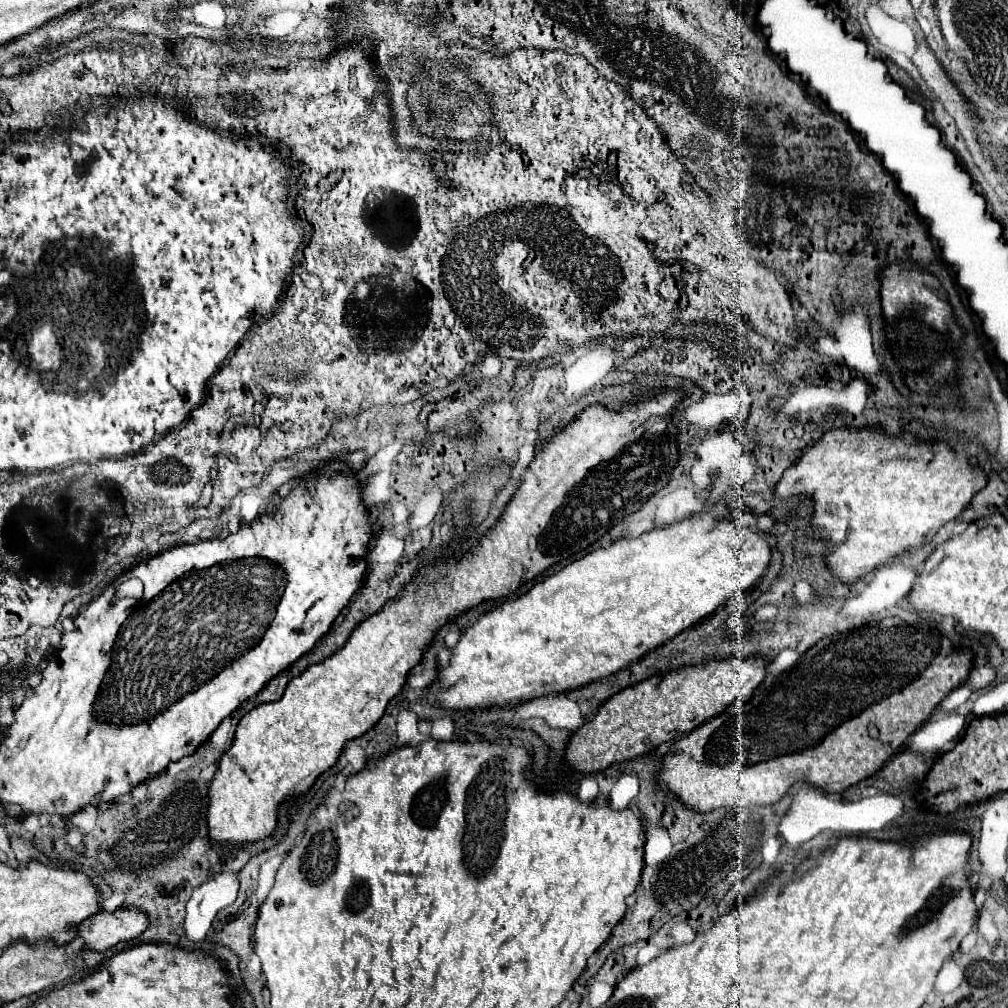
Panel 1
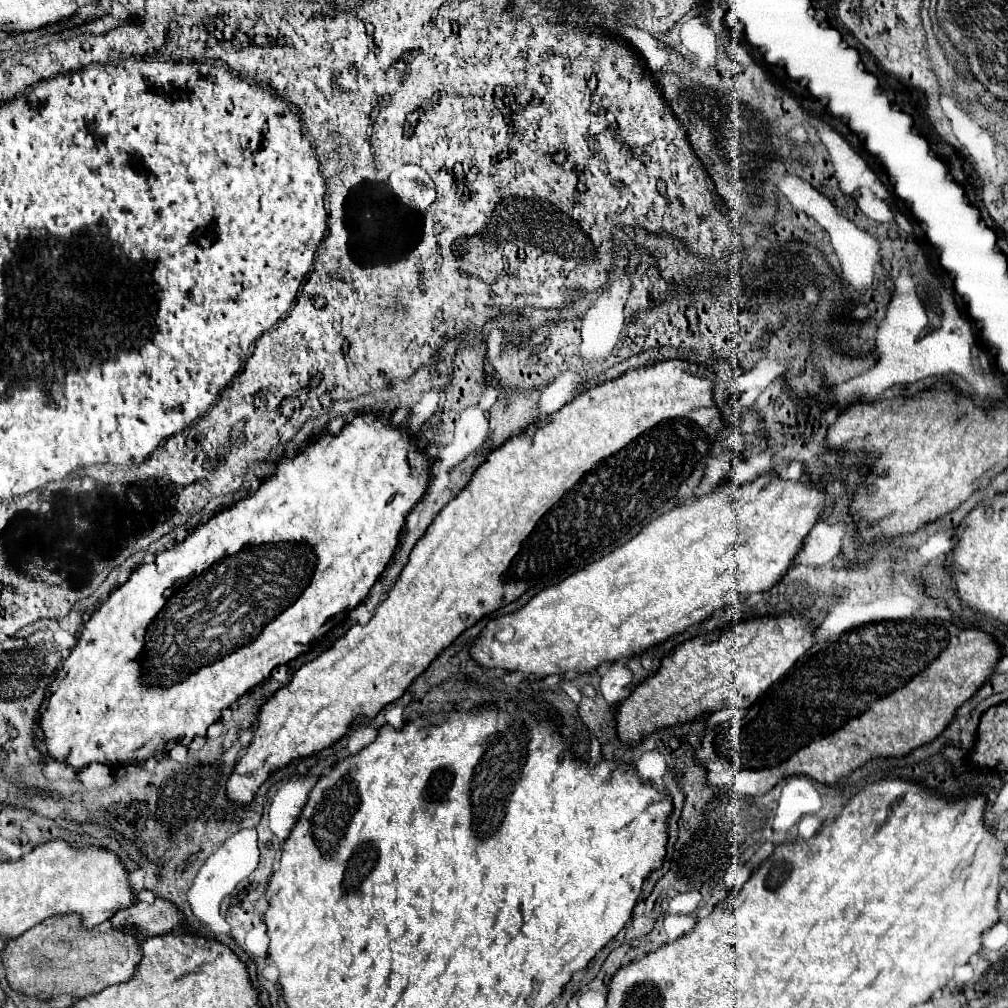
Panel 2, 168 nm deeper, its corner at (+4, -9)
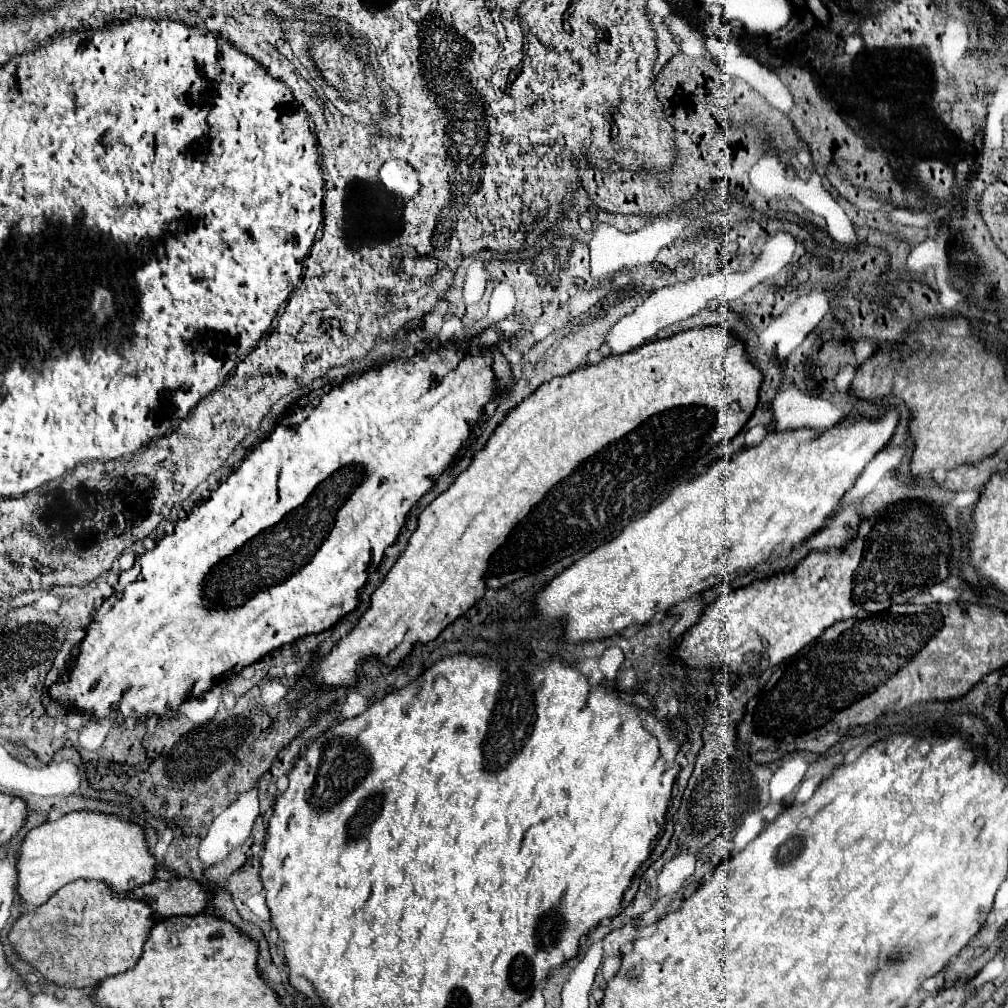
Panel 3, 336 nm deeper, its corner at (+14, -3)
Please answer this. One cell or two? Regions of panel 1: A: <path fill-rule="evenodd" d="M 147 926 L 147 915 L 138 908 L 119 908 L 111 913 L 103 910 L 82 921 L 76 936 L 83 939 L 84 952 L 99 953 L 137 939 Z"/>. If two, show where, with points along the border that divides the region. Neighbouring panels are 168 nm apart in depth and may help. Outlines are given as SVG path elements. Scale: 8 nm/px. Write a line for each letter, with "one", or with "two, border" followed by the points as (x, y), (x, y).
A: one

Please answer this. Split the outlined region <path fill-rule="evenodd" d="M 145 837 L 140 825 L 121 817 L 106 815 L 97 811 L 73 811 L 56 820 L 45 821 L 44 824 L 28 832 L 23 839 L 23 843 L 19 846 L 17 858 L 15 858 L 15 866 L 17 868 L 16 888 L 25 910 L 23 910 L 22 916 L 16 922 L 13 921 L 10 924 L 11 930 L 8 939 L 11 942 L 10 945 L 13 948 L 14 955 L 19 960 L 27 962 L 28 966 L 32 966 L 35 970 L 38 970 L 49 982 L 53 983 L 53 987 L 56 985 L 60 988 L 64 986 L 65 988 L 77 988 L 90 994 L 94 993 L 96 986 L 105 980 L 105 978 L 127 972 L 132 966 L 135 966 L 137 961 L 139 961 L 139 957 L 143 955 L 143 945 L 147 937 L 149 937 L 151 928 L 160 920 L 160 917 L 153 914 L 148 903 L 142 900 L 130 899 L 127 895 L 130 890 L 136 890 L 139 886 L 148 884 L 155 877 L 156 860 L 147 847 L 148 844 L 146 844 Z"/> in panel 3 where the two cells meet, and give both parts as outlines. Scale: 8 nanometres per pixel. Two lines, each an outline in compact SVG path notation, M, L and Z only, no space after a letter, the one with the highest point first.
M77 811L56 820L45 821L33 828L17 850L17 893L23 908L38 908L45 904L63 886L76 880L96 881L105 884L114 895L128 893L154 880L156 860L148 849L143 829L132 821L100 812Z
M76 880L63 886L38 908L23 910L22 916L16 922L11 922L8 939L14 955L38 970L53 983L53 987L77 988L92 994L105 978L127 972L137 964L151 928L159 920L160 917L153 914L145 901L130 899L126 893L114 895L100 882Z

